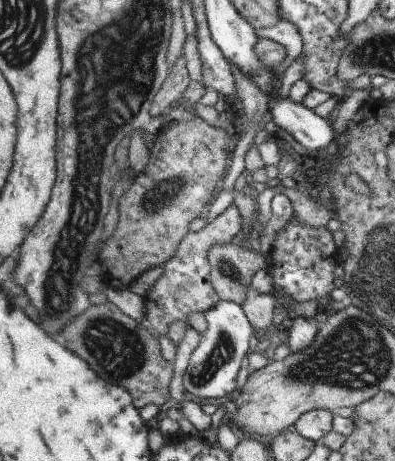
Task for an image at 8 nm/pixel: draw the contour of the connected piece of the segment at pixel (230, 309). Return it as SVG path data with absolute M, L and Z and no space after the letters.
M221 299L217 307L212 307L205 313L209 327L200 335L201 343L195 349L195 357L187 367L187 373L182 381L183 389L188 398L200 401L201 399L223 399L237 389L239 371L243 367L243 359L249 355L254 346L253 327L247 319L243 307L233 301Z

